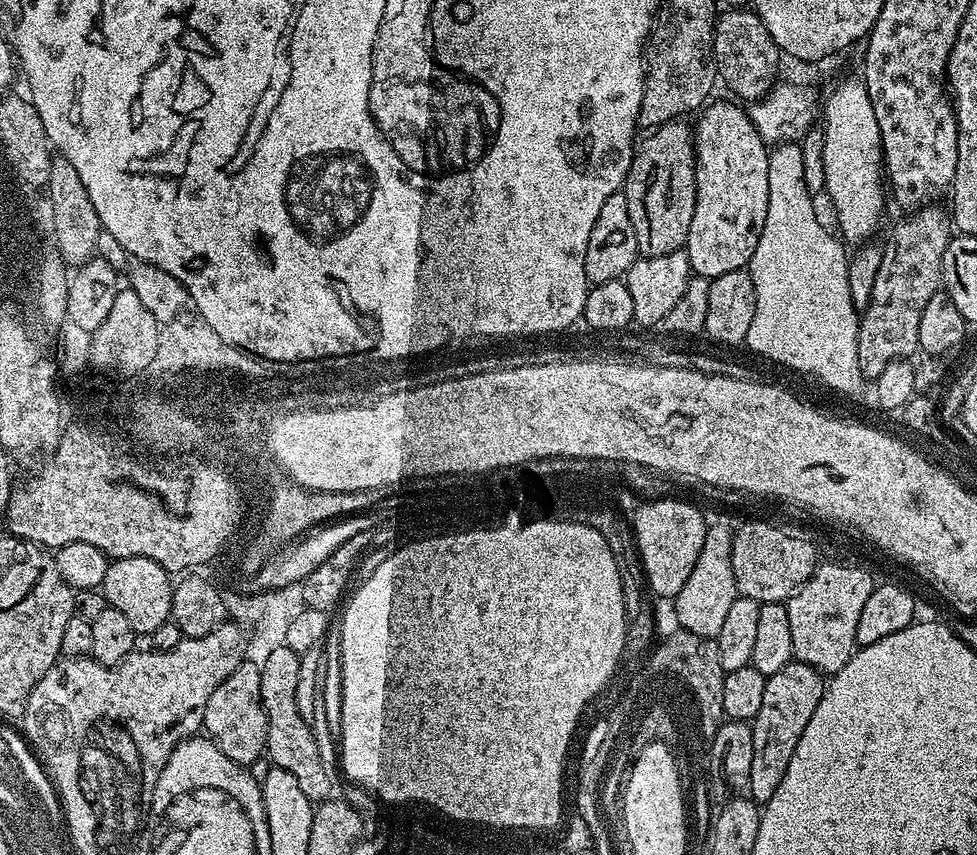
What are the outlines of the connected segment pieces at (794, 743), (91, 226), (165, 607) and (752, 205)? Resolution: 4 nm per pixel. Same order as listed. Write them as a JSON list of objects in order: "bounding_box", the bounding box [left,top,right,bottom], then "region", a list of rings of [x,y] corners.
[{"bounding_box":[746,662,826,805],"region":[[[793,662],[782,666],[778,674],[767,677],[762,690],[762,707],[758,709],[756,719],[751,721],[754,734],[754,762],[750,762],[750,782],[746,792],[757,805],[767,804],[770,798],[774,798],[774,790],[782,783],[782,777],[786,774],[786,766],[790,766],[790,758],[794,758],[794,749],[798,747],[798,738],[802,738],[802,730],[806,730],[806,722],[814,714],[818,702],[822,702],[822,694],[826,687],[826,680],[822,673],[808,664]]]},{"bounding_box":[46,154,101,266],"region":[[[59,154],[53,155],[50,176],[46,185],[48,207],[51,213],[50,223],[57,238],[56,251],[65,265],[79,266],[97,255],[96,243],[101,230],[100,219],[90,202],[82,178],[78,175],[70,161]]]},{"bounding_box":[99,558,174,638],"region":[[[122,558],[112,560],[106,570],[106,578],[102,578],[99,591],[104,594],[104,602],[107,607],[118,610],[130,622],[130,626],[136,631],[137,637],[148,638],[158,626],[169,623],[172,614],[172,589],[174,587],[173,577],[163,568],[158,566],[150,558]]]},{"bounding_box":[686,100,770,278],"region":[[[720,100],[717,104],[711,104],[699,113],[700,121],[695,121],[694,124],[696,205],[686,245],[693,273],[709,278],[718,274],[730,274],[730,270],[747,269],[766,222],[767,164],[770,151],[769,145],[765,144],[754,122],[750,122],[747,111],[739,103],[727,104]]]}]

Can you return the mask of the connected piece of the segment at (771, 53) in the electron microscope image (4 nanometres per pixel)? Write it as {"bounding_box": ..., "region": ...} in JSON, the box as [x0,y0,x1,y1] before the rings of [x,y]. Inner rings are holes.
{"bounding_box":[712,8,782,102],"region":[[[728,8],[716,17],[714,42],[712,43],[714,67],[722,84],[725,84],[736,97],[744,102],[760,100],[777,83],[776,71],[780,68],[782,53],[780,47],[770,38],[766,22],[754,10]]]}

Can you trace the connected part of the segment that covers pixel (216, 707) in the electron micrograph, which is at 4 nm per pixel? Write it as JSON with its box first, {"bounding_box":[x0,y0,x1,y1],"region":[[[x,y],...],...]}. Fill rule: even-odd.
{"bounding_box":[203,663,266,766],"region":[[[259,663],[239,664],[234,670],[234,674],[230,674],[230,678],[226,678],[222,682],[222,686],[218,686],[218,690],[214,690],[214,694],[210,694],[210,698],[206,702],[203,731],[206,733],[207,739],[212,740],[214,746],[218,746],[218,750],[222,750],[222,754],[226,754],[226,758],[230,758],[230,762],[235,764],[252,766],[259,756],[265,755],[266,710],[262,706],[262,674]]]}

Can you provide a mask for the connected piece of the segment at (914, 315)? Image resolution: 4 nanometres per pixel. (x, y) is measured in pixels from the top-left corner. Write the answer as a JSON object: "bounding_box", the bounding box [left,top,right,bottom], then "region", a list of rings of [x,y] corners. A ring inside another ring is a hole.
{"bounding_box":[858,205,952,380],"region":[[[925,205],[919,211],[911,213],[910,218],[898,223],[891,232],[886,244],[883,245],[883,258],[874,288],[872,289],[871,302],[861,313],[858,336],[859,368],[865,379],[874,380],[882,374],[892,361],[909,359],[919,351],[918,333],[919,323],[922,320],[922,311],[927,302],[938,291],[941,291],[944,274],[944,256],[946,246],[952,237],[952,223],[949,213],[944,209],[936,208],[937,205]]]}

